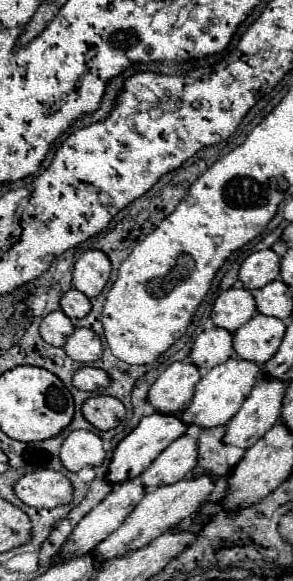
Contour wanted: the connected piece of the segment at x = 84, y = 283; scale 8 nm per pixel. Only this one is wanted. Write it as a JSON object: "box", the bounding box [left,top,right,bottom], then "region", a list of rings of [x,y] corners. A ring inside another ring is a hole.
{"box":[72,250,110,296],"region":[[[88,250],[84,252],[72,272],[72,286],[84,296],[98,296],[110,278],[110,260],[104,252]]]}

